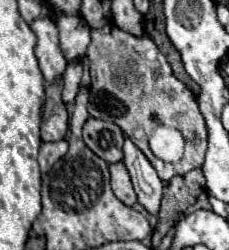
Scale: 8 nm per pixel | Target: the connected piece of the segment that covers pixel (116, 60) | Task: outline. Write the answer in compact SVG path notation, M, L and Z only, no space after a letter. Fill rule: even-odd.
M109 23L101 29L91 29L91 45L87 49L87 57L91 67L91 101L87 111L91 117L117 123L127 133L127 137L145 153L145 157L159 173L161 181L169 181L175 175L185 175L187 171L203 165L207 151L207 129L197 99L189 87L173 75L165 55L149 37L133 37L131 33L125 33ZM159 125L175 127L185 137L185 155L177 163L165 163L157 159L149 149L149 131Z

